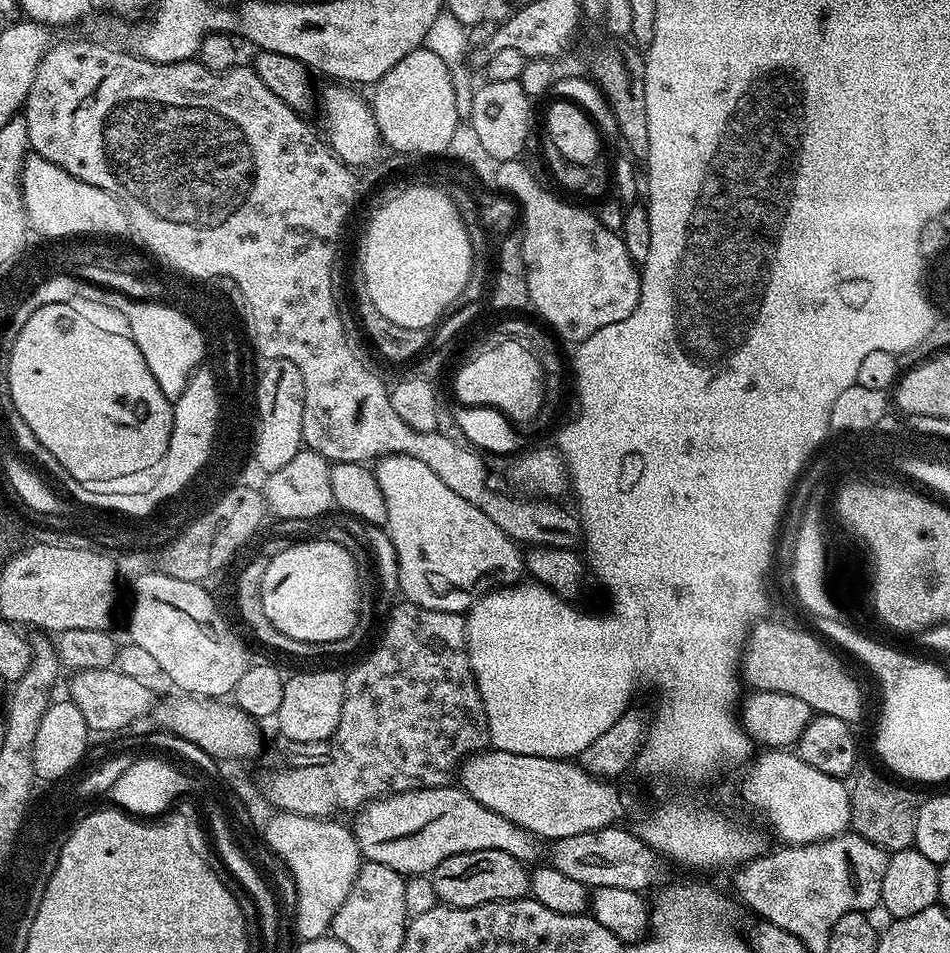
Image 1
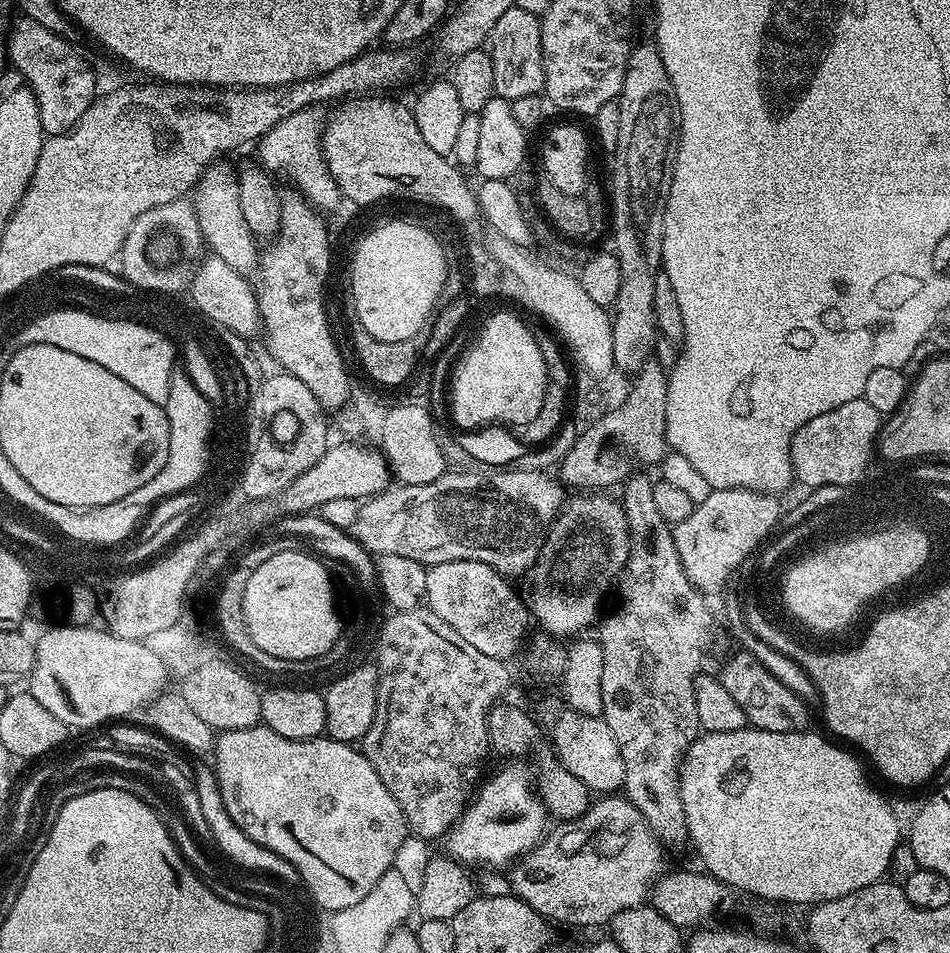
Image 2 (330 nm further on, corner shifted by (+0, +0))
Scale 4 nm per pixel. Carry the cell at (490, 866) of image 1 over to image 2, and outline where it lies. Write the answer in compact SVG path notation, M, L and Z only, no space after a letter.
M604 794L597 800L600 800L597 804L596 801L589 803L580 819L561 823L557 832L549 831L531 852L525 852L511 865L507 873L512 883L511 895L526 902L549 922L557 920L560 924L573 924L576 928L607 925L622 910L641 907L649 899L653 884L666 872L665 845L652 833L646 818L642 818L627 796Z

